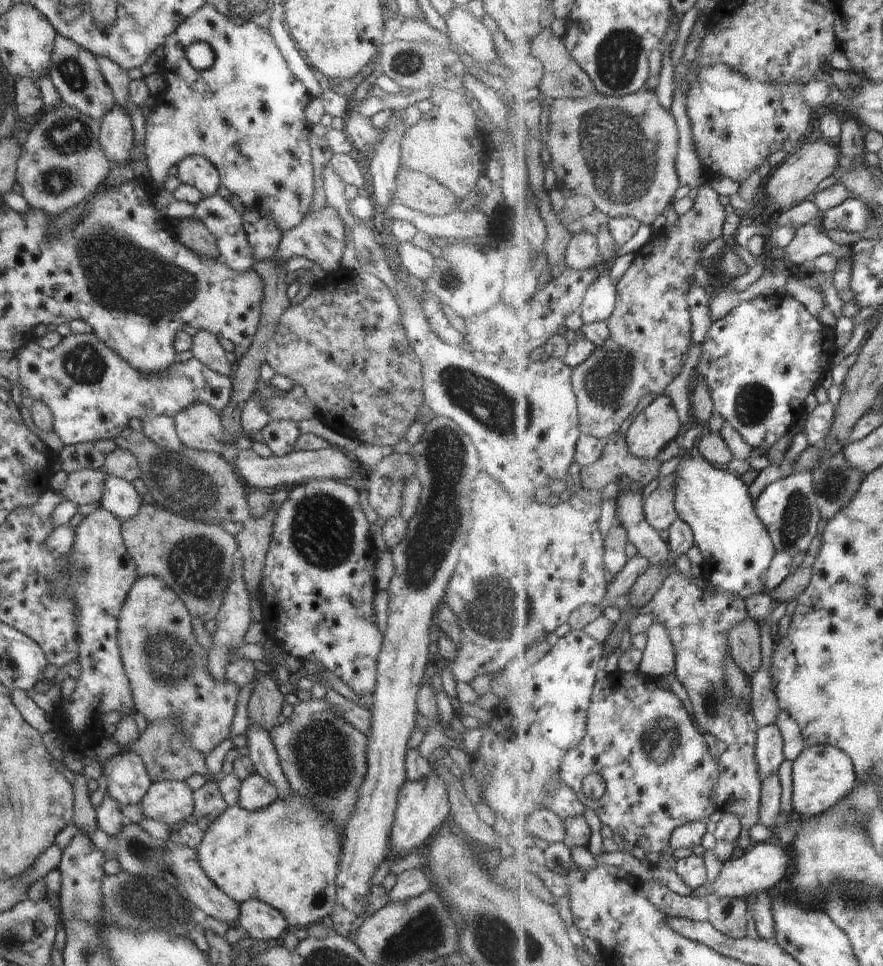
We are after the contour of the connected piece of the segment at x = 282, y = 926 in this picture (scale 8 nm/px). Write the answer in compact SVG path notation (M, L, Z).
M258 900L239 904L238 926L246 930L249 938L257 941L281 939L288 930L284 916L272 906Z

